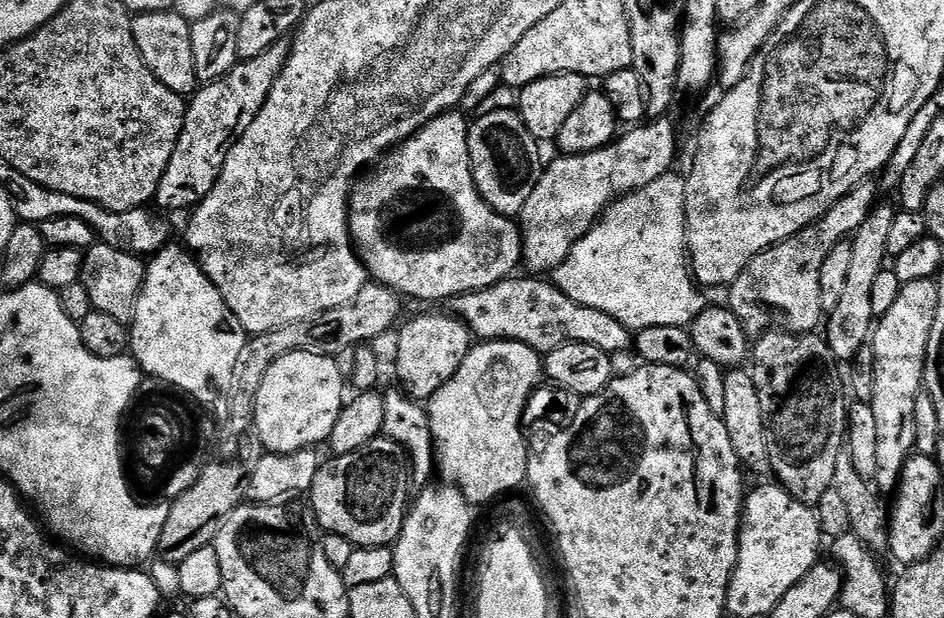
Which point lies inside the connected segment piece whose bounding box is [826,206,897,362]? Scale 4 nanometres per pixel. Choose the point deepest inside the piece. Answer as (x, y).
(850, 326)

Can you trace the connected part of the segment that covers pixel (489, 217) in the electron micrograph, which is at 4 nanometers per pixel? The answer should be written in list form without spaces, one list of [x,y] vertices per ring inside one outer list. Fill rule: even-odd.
[[[456,110],[444,112],[438,118],[431,120],[426,127],[419,128],[409,140],[400,141],[391,152],[383,157],[379,167],[372,170],[377,170],[377,172],[369,171],[363,178],[355,181],[350,197],[350,215],[348,217],[348,229],[352,232],[355,251],[360,253],[361,260],[368,267],[369,277],[375,283],[385,284],[387,288],[392,288],[395,292],[399,292],[401,297],[408,298],[408,296],[413,296],[416,300],[444,300],[444,302],[448,302],[451,301],[453,296],[461,296],[474,290],[486,290],[498,282],[509,279],[517,271],[515,268],[521,267],[524,255],[524,241],[520,238],[517,221],[498,214],[491,208],[482,198],[482,194],[474,182],[472,163],[470,162],[470,146],[468,145],[470,124],[467,119],[464,121],[463,118],[465,119]]]

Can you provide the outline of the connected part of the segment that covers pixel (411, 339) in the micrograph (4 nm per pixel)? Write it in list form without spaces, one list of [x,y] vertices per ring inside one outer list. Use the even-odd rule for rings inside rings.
[[[446,312],[418,316],[404,326],[402,324],[398,336],[398,358],[392,366],[400,379],[399,387],[417,402],[431,400],[442,386],[446,386],[446,382],[450,382],[450,378],[454,378],[454,374],[458,374],[458,366],[465,360],[474,342],[466,325]]]

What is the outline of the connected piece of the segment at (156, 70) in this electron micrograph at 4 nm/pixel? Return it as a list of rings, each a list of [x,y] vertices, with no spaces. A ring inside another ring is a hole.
[[[175,10],[167,12],[142,12],[132,16],[134,42],[142,54],[142,62],[174,94],[191,97],[198,87],[194,70],[194,46],[190,46],[192,24]]]

